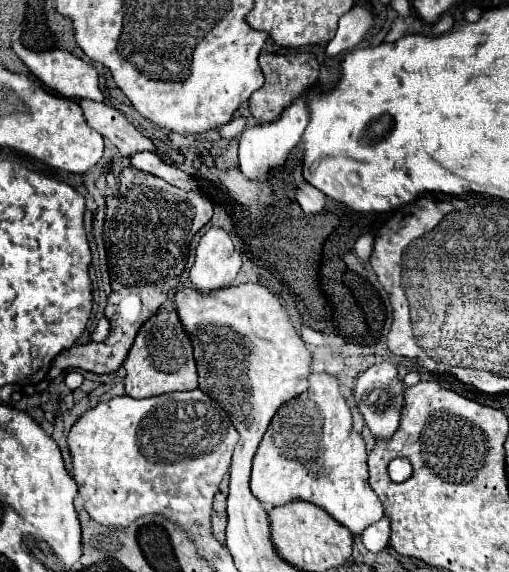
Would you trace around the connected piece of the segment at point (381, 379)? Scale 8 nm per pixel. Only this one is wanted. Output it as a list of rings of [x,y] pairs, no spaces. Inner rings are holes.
[[[377,362],[357,376],[351,400],[363,414],[363,420],[369,430],[383,430],[383,432],[373,434],[375,442],[379,442],[379,440],[387,442],[393,436],[393,432],[397,430],[397,424],[401,420],[401,410],[403,410],[403,390],[405,390],[405,386],[397,378],[397,368],[391,362]]]

